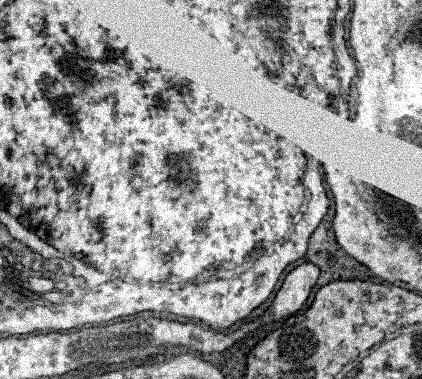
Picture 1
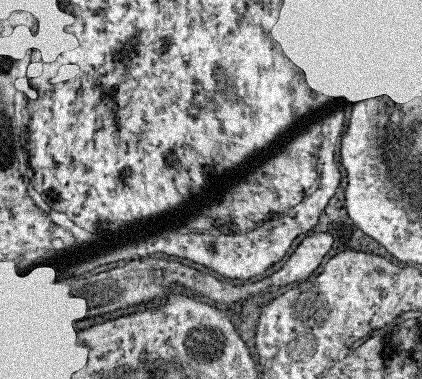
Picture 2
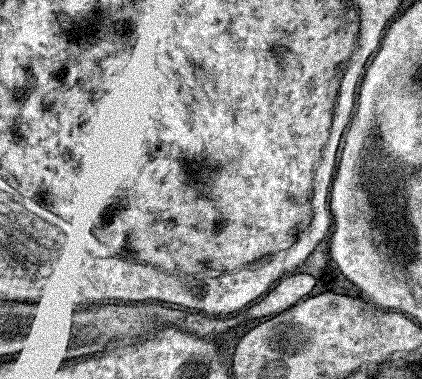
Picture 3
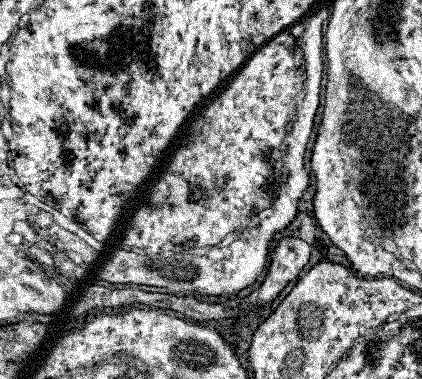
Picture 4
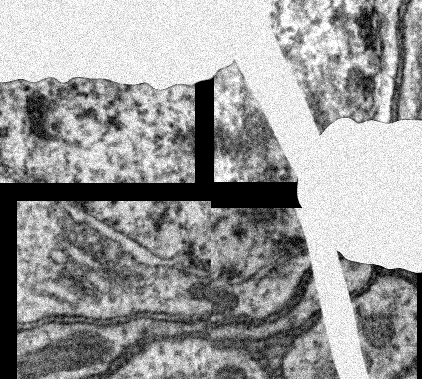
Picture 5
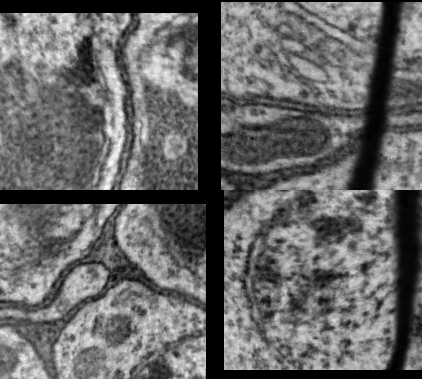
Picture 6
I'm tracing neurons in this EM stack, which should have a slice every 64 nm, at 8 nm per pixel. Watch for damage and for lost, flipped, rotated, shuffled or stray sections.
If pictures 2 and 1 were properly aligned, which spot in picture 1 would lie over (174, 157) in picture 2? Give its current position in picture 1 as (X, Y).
(135, 154)

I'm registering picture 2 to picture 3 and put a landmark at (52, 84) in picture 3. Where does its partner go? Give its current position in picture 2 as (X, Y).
(103, 104)

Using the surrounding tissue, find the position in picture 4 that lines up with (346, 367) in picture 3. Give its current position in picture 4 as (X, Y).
(348, 337)

